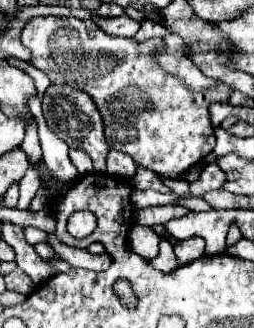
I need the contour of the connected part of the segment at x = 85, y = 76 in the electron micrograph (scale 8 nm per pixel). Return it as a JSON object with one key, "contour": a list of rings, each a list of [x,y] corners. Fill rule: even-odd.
{"contour":[[[35,17],[23,29],[21,41],[33,53],[33,67],[47,73],[51,83],[71,85],[91,95],[103,117],[105,137],[109,147],[131,155],[137,165],[175,179],[213,151],[215,133],[209,119],[209,105],[227,103],[233,89],[221,83],[213,91],[189,91],[179,79],[161,71],[161,67],[153,59],[151,51],[159,47],[161,39],[149,39],[145,43],[137,43],[135,39],[121,39],[107,35],[91,19],[81,21],[75,17]]]}

